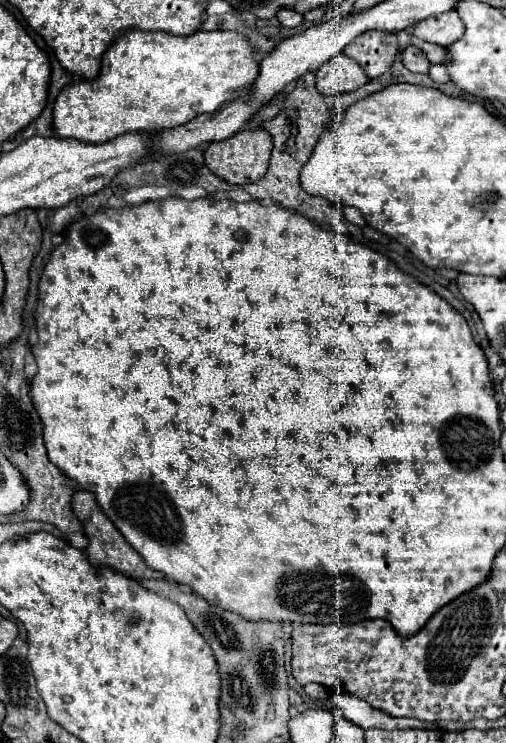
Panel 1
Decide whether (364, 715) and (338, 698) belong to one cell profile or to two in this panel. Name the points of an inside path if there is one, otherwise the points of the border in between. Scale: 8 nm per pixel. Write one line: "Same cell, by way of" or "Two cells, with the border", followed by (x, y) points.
Same cell, by way of (351, 708)

